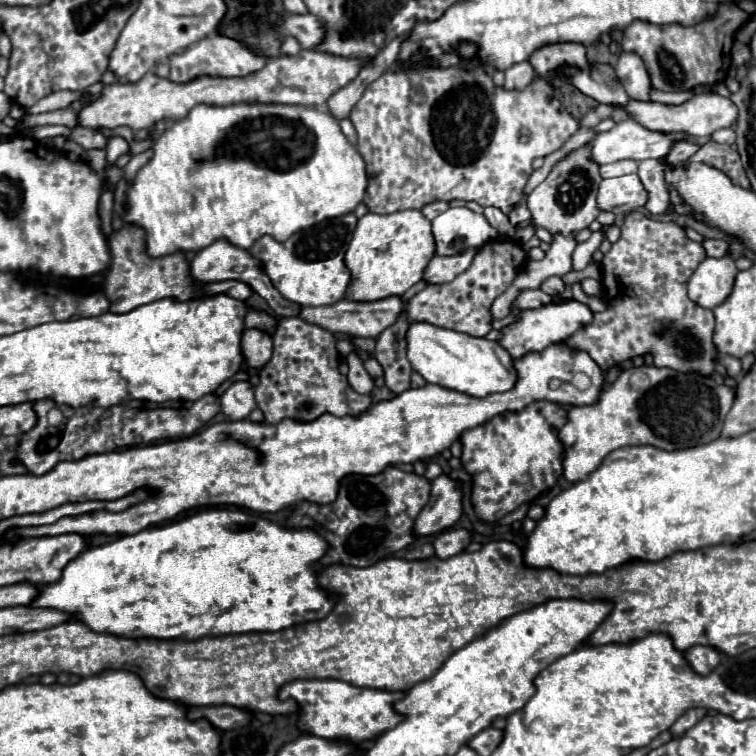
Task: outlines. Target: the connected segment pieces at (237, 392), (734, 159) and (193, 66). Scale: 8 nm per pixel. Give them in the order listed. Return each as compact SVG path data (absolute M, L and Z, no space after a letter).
M237 380L233 382L221 396L221 408L227 418L231 420L245 420L251 410L257 406L255 404L255 394L253 394L251 382Z
M709 140L687 162L703 162L703 164L709 164L709 166L725 172L733 180L733 184L751 190L749 178L745 174L743 166L741 166L741 160L739 160L739 152L733 146L717 144L713 140Z
M209 36L199 40L195 46L189 46L185 52L177 56L169 56L169 66L171 66L169 80L189 82L197 76L223 76L223 78L247 76L251 72L261 70L267 62L269 60L265 60L265 56L257 56L253 48L249 48L247 44L241 44L239 40L233 40L229 36Z

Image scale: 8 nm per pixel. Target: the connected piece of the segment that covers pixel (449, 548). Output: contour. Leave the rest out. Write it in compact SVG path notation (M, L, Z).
M451 528L451 530L445 530L441 534L435 536L433 540L433 546L435 546L435 554L439 558L449 558L449 556L455 556L459 552L463 552L471 542L471 532L465 530L465 528Z

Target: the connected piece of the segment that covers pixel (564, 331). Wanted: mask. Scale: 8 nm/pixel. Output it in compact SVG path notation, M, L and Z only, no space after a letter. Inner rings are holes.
M563 300L563 302L553 302L553 304L545 306L545 308L525 310L521 320L517 320L515 324L503 328L501 346L513 358L521 358L523 354L527 354L531 350L545 350L549 344L565 342L569 336L573 336L573 332L577 332L579 328L583 328L591 320L593 320L591 308L587 304L583 304L583 302L577 302L577 300Z

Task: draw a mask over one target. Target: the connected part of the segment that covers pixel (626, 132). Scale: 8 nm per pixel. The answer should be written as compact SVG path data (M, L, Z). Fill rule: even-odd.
M627 118L619 124L615 124L615 128L611 128L609 132L601 132L597 134L591 144L593 144L593 160L597 164L609 164L609 162L617 162L617 160L645 160L645 158L665 158L669 154L669 150L673 148L673 144L681 142L681 140L689 140L691 136L685 136L685 132L657 132L657 130L647 130L645 126L637 124L633 118Z

